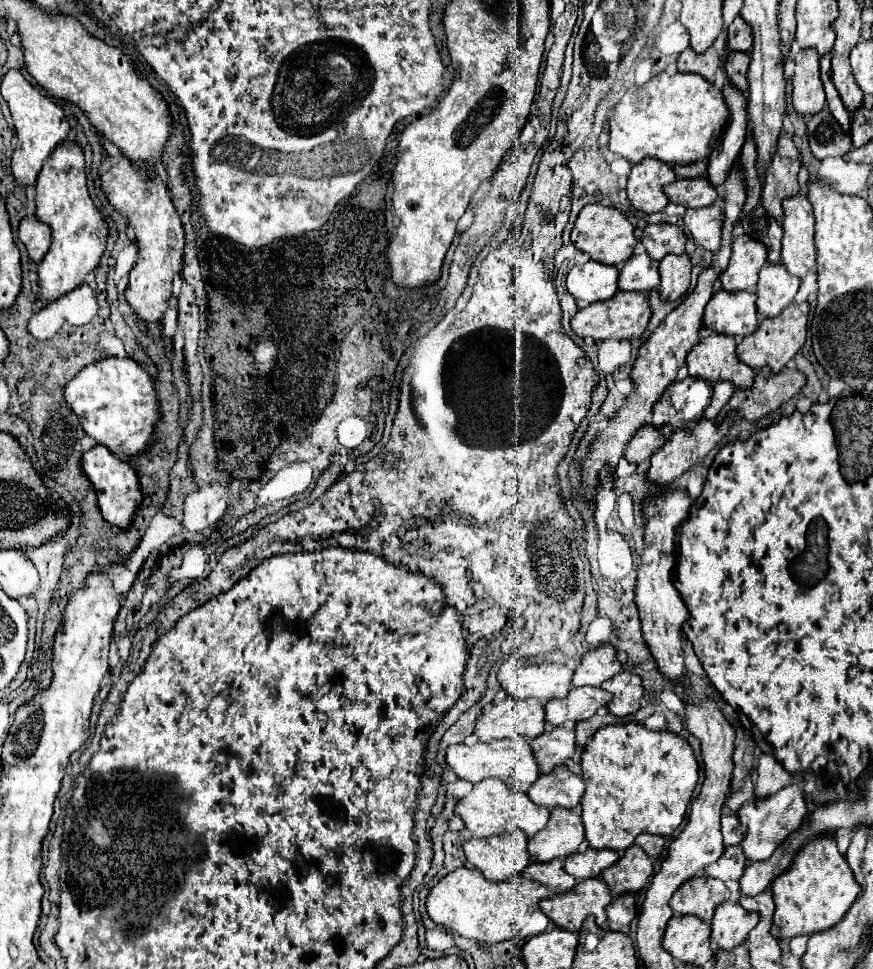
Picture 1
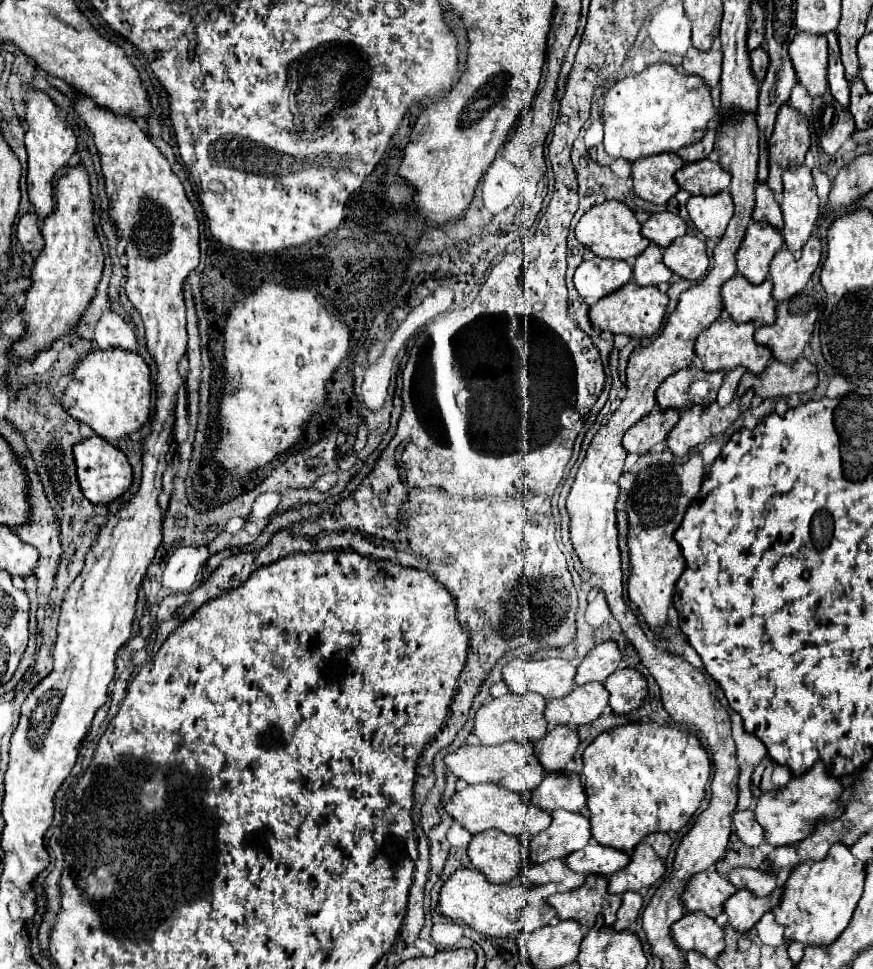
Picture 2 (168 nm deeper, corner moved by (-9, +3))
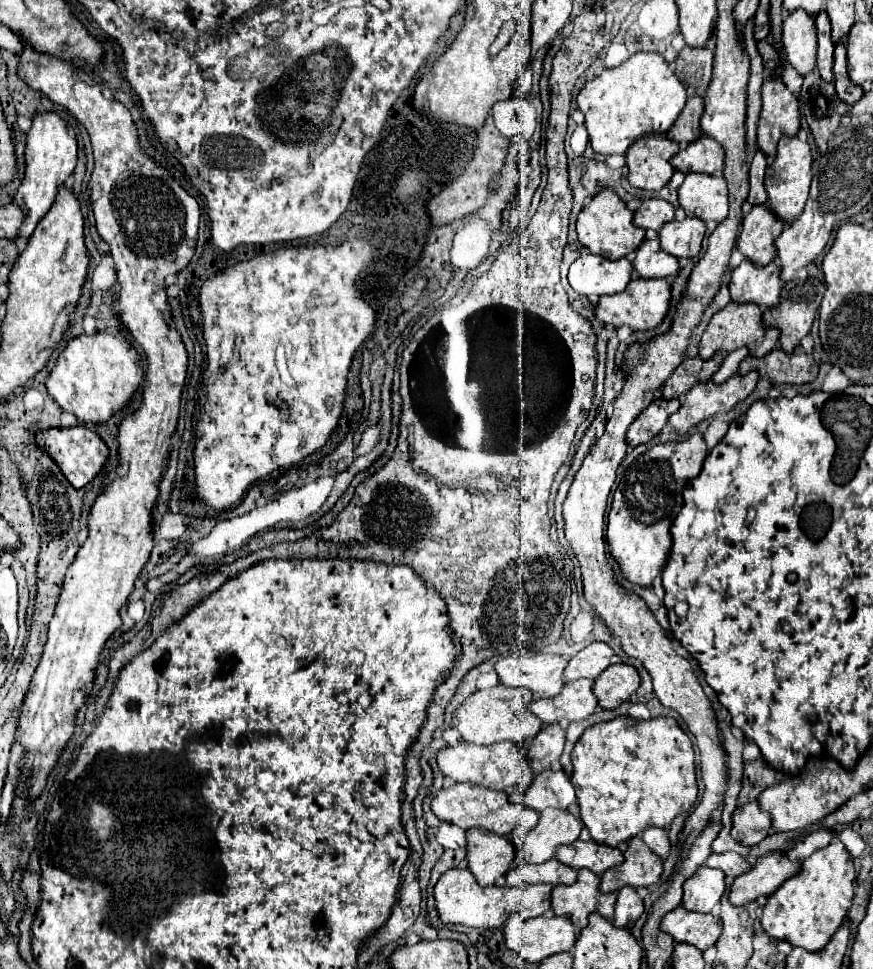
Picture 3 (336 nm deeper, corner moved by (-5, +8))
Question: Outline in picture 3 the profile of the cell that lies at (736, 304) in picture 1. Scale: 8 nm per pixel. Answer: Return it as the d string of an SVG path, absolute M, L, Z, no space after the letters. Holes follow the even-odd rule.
M744 259L732 273L730 295L736 303L756 303L762 309L774 307L780 299L784 281L780 281L780 267L772 261L766 267L758 267Z

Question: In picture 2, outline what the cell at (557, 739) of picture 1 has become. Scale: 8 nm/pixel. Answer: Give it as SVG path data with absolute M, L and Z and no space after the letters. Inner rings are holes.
M554 726L540 742L534 744L534 750L540 764L548 772L556 772L566 768L578 744L580 744L580 738L576 730L572 730L570 726Z

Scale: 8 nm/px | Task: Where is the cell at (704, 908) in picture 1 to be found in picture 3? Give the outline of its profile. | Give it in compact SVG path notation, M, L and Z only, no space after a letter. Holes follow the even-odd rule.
M702 865L692 877L684 881L682 905L688 911L710 913L710 909L720 901L724 891L726 891L724 873L720 873L720 869L710 869Z

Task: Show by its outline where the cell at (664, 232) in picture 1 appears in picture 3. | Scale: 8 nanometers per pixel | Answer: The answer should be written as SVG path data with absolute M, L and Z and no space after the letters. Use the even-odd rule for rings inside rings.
M648 199L634 213L636 227L654 229L654 231L658 231L664 223L668 223L672 219L674 219L674 207L664 199Z

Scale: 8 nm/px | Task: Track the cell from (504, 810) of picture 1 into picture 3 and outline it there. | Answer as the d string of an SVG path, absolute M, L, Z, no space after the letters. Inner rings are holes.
M454 783L450 789L442 789L432 799L432 811L440 821L452 823L464 831L472 827L484 827L498 835L508 835L516 827L518 827L518 833L528 833L538 823L536 811L512 803L504 791L494 791L474 783Z

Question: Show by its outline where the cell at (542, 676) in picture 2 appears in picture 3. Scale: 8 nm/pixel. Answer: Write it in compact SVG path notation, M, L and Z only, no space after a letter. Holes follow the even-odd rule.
M536 653L530 657L508 655L496 663L496 673L500 683L530 689L534 699L544 699L556 697L562 691L562 671L566 663L562 655L552 653Z

